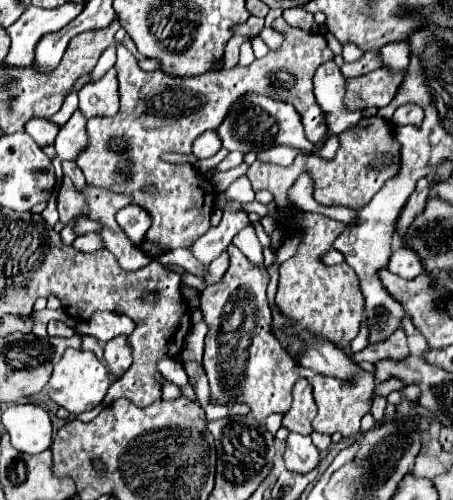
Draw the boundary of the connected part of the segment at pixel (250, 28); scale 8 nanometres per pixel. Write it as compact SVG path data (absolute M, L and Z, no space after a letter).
M249 17L247 21L245 21L245 25L237 25L235 29L233 29L233 33L235 35L245 35L245 37L257 37L264 28L264 18L261 17Z

